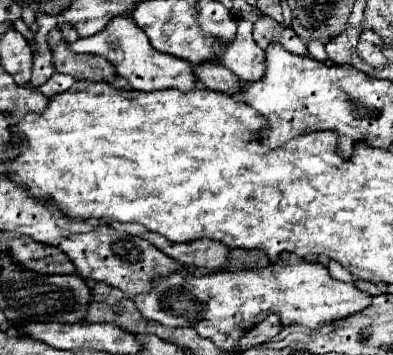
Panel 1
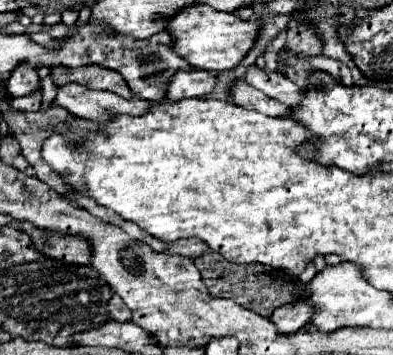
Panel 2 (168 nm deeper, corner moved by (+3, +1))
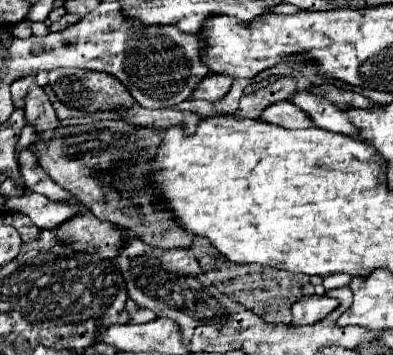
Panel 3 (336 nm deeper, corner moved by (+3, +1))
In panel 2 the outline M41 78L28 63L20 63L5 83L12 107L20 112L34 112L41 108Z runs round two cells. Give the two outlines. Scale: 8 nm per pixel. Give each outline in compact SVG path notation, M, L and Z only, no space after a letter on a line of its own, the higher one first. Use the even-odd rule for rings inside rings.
M20 63L9 75L5 83L5 94L11 98L31 95L41 87L41 78L28 63Z
M41 87L38 91L34 91L31 95L21 96L17 98L11 98L10 102L12 107L20 112L34 112L41 108L41 96L43 90Z

